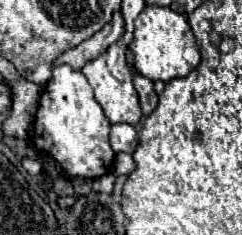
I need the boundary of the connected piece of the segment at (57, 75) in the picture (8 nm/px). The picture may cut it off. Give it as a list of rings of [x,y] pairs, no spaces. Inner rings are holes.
[[[66,64],[54,66],[52,68],[52,78],[46,82],[42,96],[40,96],[40,106],[36,112],[36,122],[32,128],[32,144],[38,148],[38,152],[46,152],[52,156],[56,162],[60,162],[64,174],[68,178],[100,178],[112,170],[114,162],[114,150],[110,148],[110,120],[104,116],[102,106],[94,100],[92,86],[88,84],[86,76],[80,70],[72,70]]]

